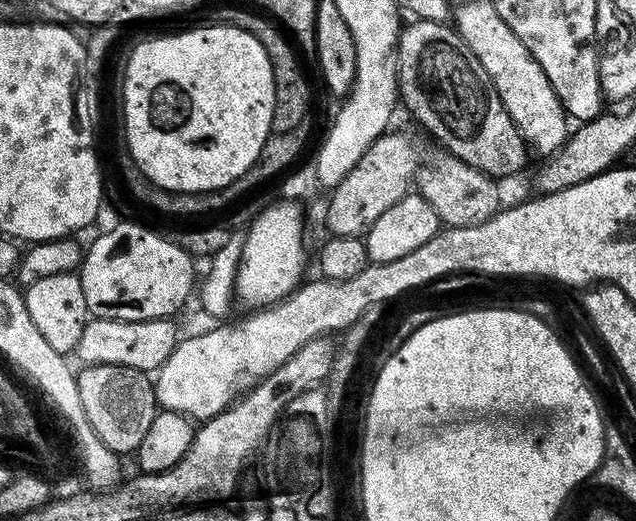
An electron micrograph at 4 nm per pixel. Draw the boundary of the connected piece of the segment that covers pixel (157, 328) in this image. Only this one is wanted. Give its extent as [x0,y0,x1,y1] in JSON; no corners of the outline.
[74,317,178,372]

